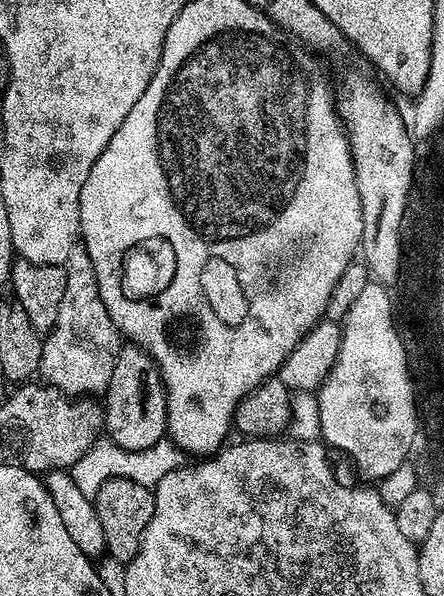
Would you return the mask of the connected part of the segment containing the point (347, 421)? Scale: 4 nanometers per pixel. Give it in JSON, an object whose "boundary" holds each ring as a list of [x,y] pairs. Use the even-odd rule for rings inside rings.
{"boundary":[[[380,282],[363,286],[358,300],[352,304],[351,310],[347,310],[341,324],[341,345],[335,366],[315,393],[321,423],[320,439],[330,449],[338,448],[346,452],[369,482],[380,482],[391,474],[391,470],[397,470],[410,459],[411,440],[419,429],[417,400],[409,395],[409,383],[403,382],[402,347],[397,328],[393,325],[393,304],[389,301],[389,291]]]}

